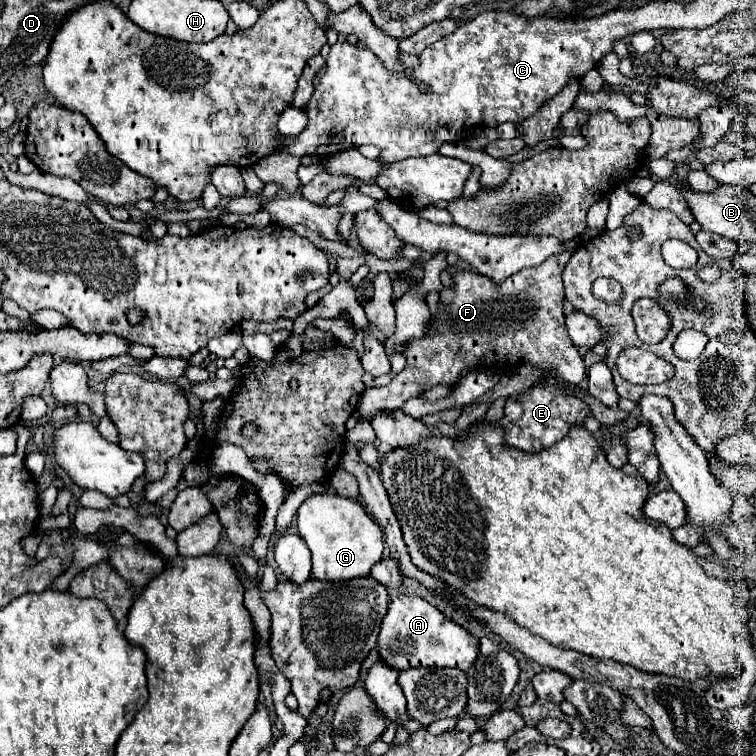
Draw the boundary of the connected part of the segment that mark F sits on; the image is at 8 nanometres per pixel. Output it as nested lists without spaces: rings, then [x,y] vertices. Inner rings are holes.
[[[571,254],[555,256],[555,260],[547,260],[539,268],[527,268],[495,284],[487,276],[479,276],[477,272],[457,272],[453,276],[453,284],[441,290],[441,308],[429,322],[429,330],[423,338],[413,338],[409,342],[401,342],[403,356],[407,358],[407,366],[399,372],[387,386],[381,388],[381,408],[399,408],[409,398],[423,394],[425,390],[443,384],[455,386],[463,378],[463,370],[467,368],[489,368],[493,366],[499,372],[511,372],[523,364],[531,364],[543,370],[543,374],[555,374],[565,384],[579,386],[585,378],[585,362],[577,352],[577,346],[571,344],[571,338],[565,328],[565,292],[563,292],[563,268]]]

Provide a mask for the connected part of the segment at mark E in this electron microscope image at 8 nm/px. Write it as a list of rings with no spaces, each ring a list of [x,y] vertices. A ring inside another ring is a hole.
[[[533,388],[525,392],[519,400],[505,402],[505,416],[501,418],[501,426],[507,432],[507,444],[525,452],[539,452],[555,442],[559,442],[571,424],[583,424],[583,420],[591,416],[591,408],[585,400],[563,396],[553,388]]]

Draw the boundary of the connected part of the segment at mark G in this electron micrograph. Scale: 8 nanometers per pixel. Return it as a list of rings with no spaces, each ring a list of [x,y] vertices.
[[[311,494],[305,498],[297,512],[299,536],[305,540],[307,548],[313,554],[313,572],[315,580],[345,582],[353,578],[369,576],[371,568],[379,564],[383,554],[383,532],[367,516],[363,506],[351,498],[329,496],[329,494]]]

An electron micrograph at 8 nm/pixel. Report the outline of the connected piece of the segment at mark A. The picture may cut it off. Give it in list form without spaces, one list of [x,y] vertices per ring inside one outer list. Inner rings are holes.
[[[403,594],[389,602],[377,644],[379,656],[397,670],[407,670],[413,666],[451,666],[469,670],[479,654],[479,638],[471,636],[467,630],[445,618],[435,606],[415,594]]]

